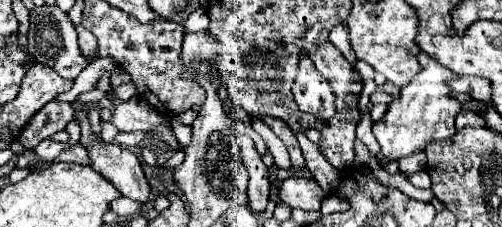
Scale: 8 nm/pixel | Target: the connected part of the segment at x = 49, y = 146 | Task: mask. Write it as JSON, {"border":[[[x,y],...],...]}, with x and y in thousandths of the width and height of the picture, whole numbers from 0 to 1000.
{"border":[[[88,612],[84,630],[76,630],[72,648],[68,648],[68,665],[72,665],[72,683],[76,683],[76,718],[68,718],[68,727],[60,727],[56,744],[68,744],[68,736],[84,736],[88,718],[100,718],[100,709],[108,709],[127,656],[135,656],[135,630],[108,630],[104,612]]]}

